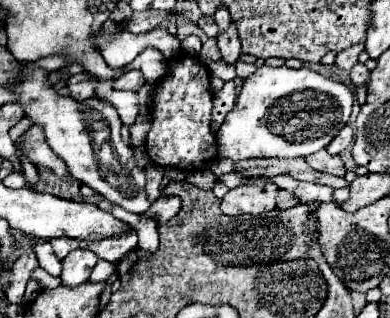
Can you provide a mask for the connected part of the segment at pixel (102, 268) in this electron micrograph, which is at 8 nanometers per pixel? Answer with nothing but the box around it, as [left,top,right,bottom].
[90,260,116,282]

